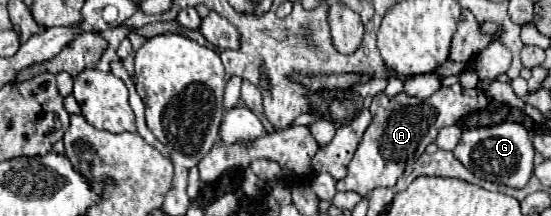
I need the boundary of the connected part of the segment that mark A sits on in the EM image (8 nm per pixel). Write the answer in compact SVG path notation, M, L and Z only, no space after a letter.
M459 84L453 86L441 86L433 96L429 98L413 98L405 92L387 98L383 92L373 96L373 104L369 106L373 122L367 128L363 140L359 142L359 148L349 164L349 172L345 178L337 180L337 190L351 190L359 196L367 196L371 190L379 186L395 186L399 176L403 174L407 160L417 160L425 148L435 142L441 128L455 124L461 116L483 110L487 106L485 92L473 88L463 90Z

